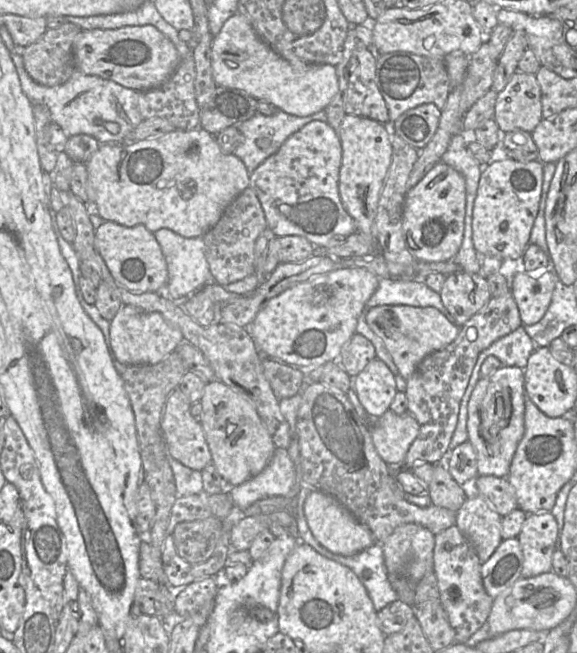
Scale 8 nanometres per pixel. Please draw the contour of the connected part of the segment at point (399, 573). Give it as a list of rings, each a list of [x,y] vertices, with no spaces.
[[[414,523],[398,526],[387,538],[381,542],[384,549],[384,559],[389,581],[398,594],[398,599],[413,606],[415,585],[428,572],[433,572],[433,550],[435,534],[429,529]]]

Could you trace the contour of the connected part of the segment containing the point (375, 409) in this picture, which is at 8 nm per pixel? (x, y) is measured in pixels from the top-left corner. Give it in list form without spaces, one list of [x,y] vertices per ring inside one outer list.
[[[371,360],[365,368],[352,378],[352,390],[365,409],[374,418],[389,410],[396,393],[395,376],[381,360]]]

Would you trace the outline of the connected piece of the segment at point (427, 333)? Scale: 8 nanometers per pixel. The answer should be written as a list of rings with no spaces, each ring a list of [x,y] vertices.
[[[376,306],[367,312],[366,322],[370,329],[382,339],[399,375],[406,380],[425,357],[450,345],[459,334],[459,327],[451,324],[443,314],[432,307]]]

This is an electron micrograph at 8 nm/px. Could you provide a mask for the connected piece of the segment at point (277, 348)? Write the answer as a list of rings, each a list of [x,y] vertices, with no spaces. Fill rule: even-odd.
[[[345,267],[319,274],[267,300],[248,326],[259,351],[280,363],[306,371],[337,361],[342,347],[354,335],[358,318],[378,286],[379,277],[364,267]]]

